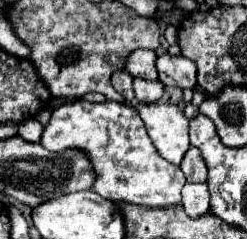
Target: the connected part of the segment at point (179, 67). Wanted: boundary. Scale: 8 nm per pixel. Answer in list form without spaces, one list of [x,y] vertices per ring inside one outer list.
[[[161,54],[157,58],[157,72],[159,80],[165,86],[177,86],[177,88],[193,88],[197,86],[197,68],[195,64],[185,58],[185,56],[171,56],[171,54]]]

